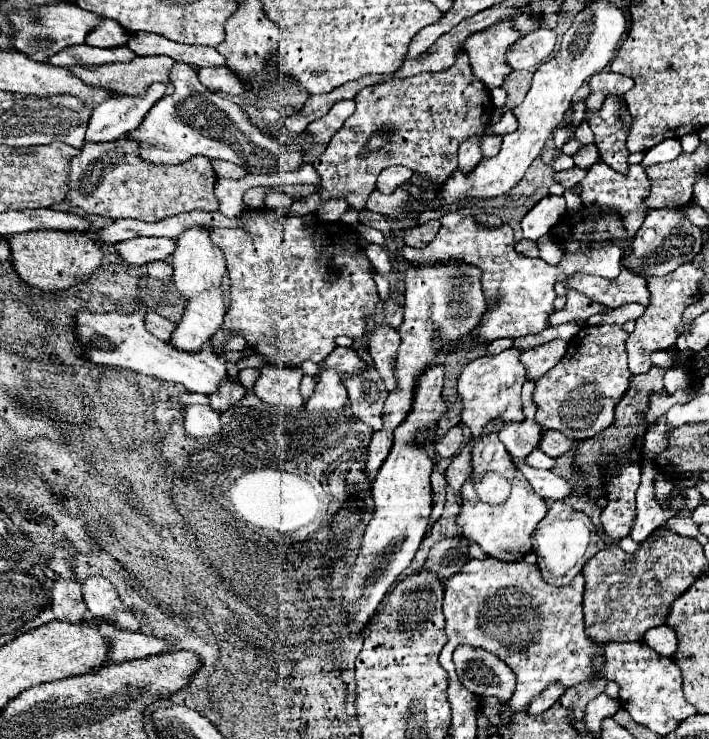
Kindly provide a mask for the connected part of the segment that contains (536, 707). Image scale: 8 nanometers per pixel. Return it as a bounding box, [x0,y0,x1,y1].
[529,685,565,715]

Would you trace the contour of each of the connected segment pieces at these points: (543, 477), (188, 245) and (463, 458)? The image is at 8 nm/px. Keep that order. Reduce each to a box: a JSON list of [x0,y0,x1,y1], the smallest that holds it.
[[517,463,585,501],[171,227,225,351],[447,441,475,493]]

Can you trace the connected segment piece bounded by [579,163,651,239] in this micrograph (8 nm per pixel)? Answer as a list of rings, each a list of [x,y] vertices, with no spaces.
[[[595,163],[585,179],[579,183],[579,189],[581,189],[581,199],[585,205],[591,205],[595,203],[595,207],[599,209],[619,209],[621,211],[621,217],[623,217],[623,225],[629,233],[629,237],[633,239],[637,229],[643,225],[643,219],[647,217],[647,211],[649,207],[643,205],[643,199],[647,199],[647,193],[651,191],[651,181],[647,179],[647,167],[643,165],[631,165],[629,167],[629,175],[621,175],[617,171],[613,171],[609,165],[605,163]]]

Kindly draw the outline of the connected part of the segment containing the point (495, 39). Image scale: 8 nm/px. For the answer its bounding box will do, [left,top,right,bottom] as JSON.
[469,19,521,89]

